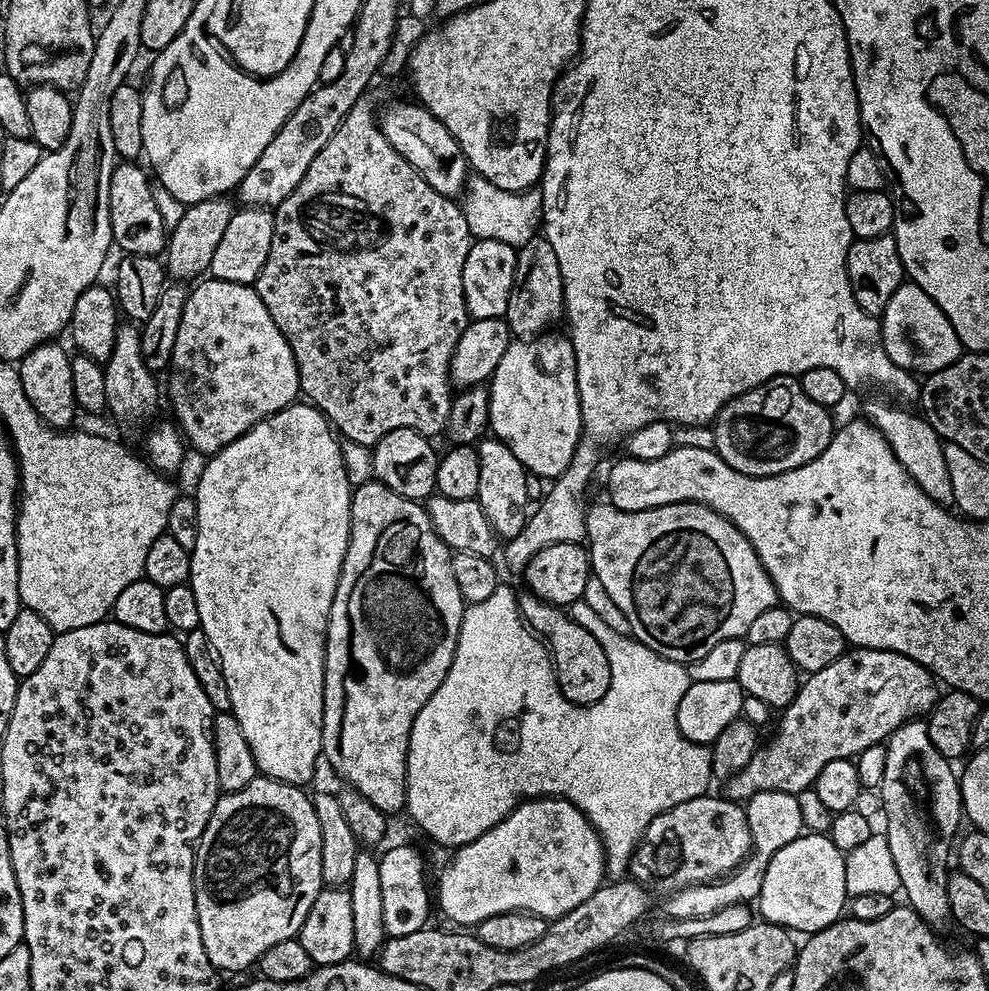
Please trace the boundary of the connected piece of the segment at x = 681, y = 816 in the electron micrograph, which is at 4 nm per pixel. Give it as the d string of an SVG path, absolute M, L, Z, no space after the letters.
M705 794L682 802L664 813L658 814L644 831L630 865L631 879L647 886L653 893L669 894L682 887L695 884L711 884L735 872L753 851L750 822L745 809L735 800L723 795Z

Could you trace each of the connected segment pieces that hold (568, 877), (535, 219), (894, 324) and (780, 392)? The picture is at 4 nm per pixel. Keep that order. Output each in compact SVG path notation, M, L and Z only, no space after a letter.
M537 798L535 800L525 800L509 814L502 822L495 824L486 834L474 838L474 842L464 844L451 853L448 865L440 872L440 900L438 896L438 908L444 911L444 916L448 920L453 920L456 926L475 926L481 924L486 918L494 918L498 914L507 912L529 912L535 916L541 916L546 921L557 920L562 914L574 910L578 902L586 902L594 890L598 890L600 885L606 880L606 865L604 863L604 843L600 841L600 836L596 832L593 824L585 818L582 810L578 810L569 800L559 798Z
M469 175L462 193L462 207L466 214L466 226L470 226L476 240L497 240L506 242L509 248L518 249L530 238L538 235L542 224L542 194L533 186L524 192L511 192L494 186L486 178Z
M905 282L890 294L890 302L886 302L886 310L879 317L880 337L884 343L890 362L913 374L931 374L950 366L962 354L962 345L950 318L922 290L922 286Z
M776 376L735 396L716 415L711 425L716 447L714 451L731 468L747 476L773 476L798 466L806 466L832 441L833 413L806 398L795 376Z

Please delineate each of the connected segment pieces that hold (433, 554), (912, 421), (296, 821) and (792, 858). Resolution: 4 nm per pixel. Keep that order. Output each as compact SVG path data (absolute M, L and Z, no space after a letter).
M379 482L359 485L352 494L352 532L348 535L348 549L340 567L338 586L334 594L332 609L328 615L328 639L324 641L324 713L322 714L322 756L328 764L344 779L347 787L358 790L362 798L370 798L378 810L393 814L408 803L408 743L410 730L414 726L414 718L418 718L418 710L426 706L426 702L442 686L450 666L454 662L454 654L460 637L465 603L458 590L458 582L454 582L451 548L447 548L433 530L425 505L415 500L407 500L394 490Z
M870 402L866 406L864 414L889 442L895 457L918 482L920 489L944 507L951 507L953 505L953 486L950 485L949 474L946 470L944 442L923 415L913 412L898 410L880 402Z
M258 774L250 782L250 786L242 786L237 792L226 792L214 806L210 814L210 822L206 822L206 830L194 845L196 861L192 867L194 882L194 902L198 914L198 926L202 934L202 946L206 946L206 958L221 973L240 972L243 968L255 965L270 950L270 946L278 946L278 942L293 939L299 933L306 914L310 914L310 906L314 906L314 898L318 898L320 889L325 887L322 878L322 830L318 827L318 814L314 814L312 796L303 787L287 784L281 780L271 780L269 776Z
M823 831L803 834L794 838L789 845L783 846L772 858L766 868L762 881L762 890L758 899L761 921L777 924L793 934L811 934L829 928L845 915L846 905L850 899L846 890L845 853L834 846L834 842Z

